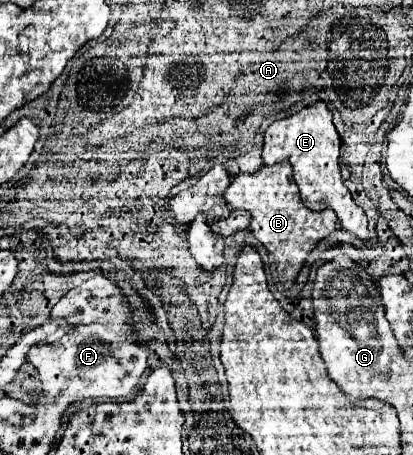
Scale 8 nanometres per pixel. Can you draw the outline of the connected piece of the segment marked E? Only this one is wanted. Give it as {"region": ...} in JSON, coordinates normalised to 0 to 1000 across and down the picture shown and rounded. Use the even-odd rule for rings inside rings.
{"region":[[[768,224],[748,237],[734,237],[729,246],[695,255],[685,264],[661,268],[642,286],[642,316],[637,316],[637,356],[646,365],[661,365],[671,356],[695,352],[709,369],[709,391],[724,409],[729,440],[734,448],[758,462],[777,466],[787,457],[801,457],[831,505],[860,514],[874,532],[889,541],[893,532],[893,505],[889,505],[889,479],[879,462],[855,444],[845,418],[835,413],[826,396],[826,374],[821,374],[821,295],[801,268],[801,246],[782,224]]]}

